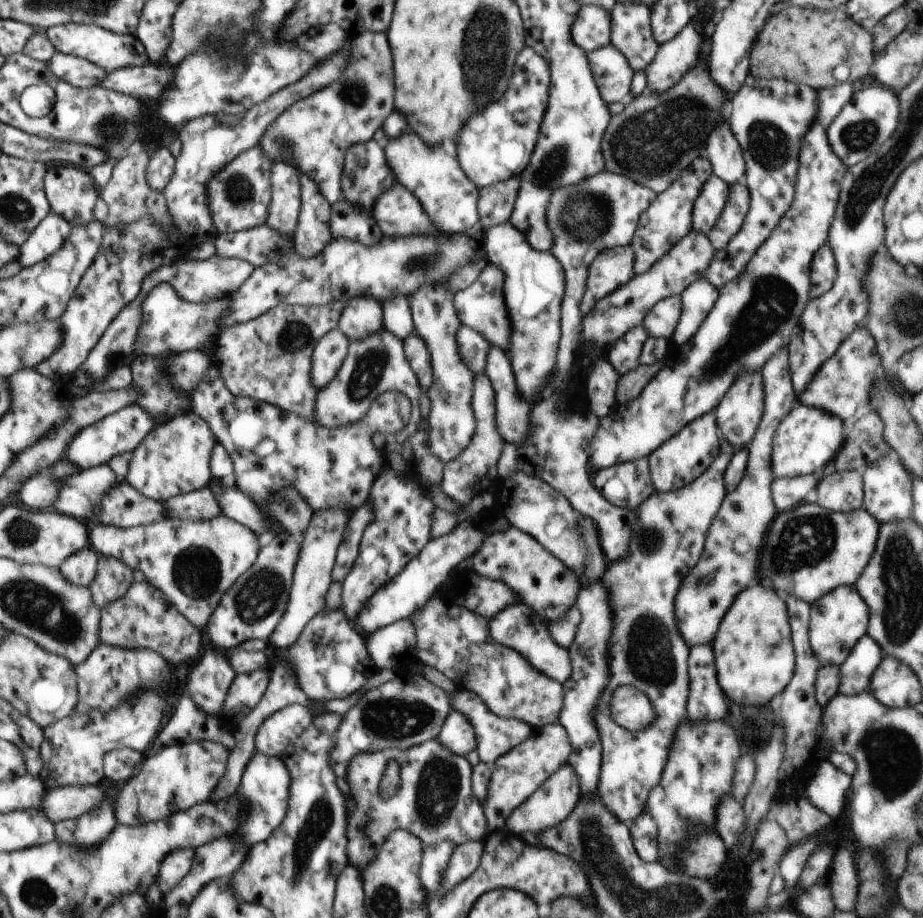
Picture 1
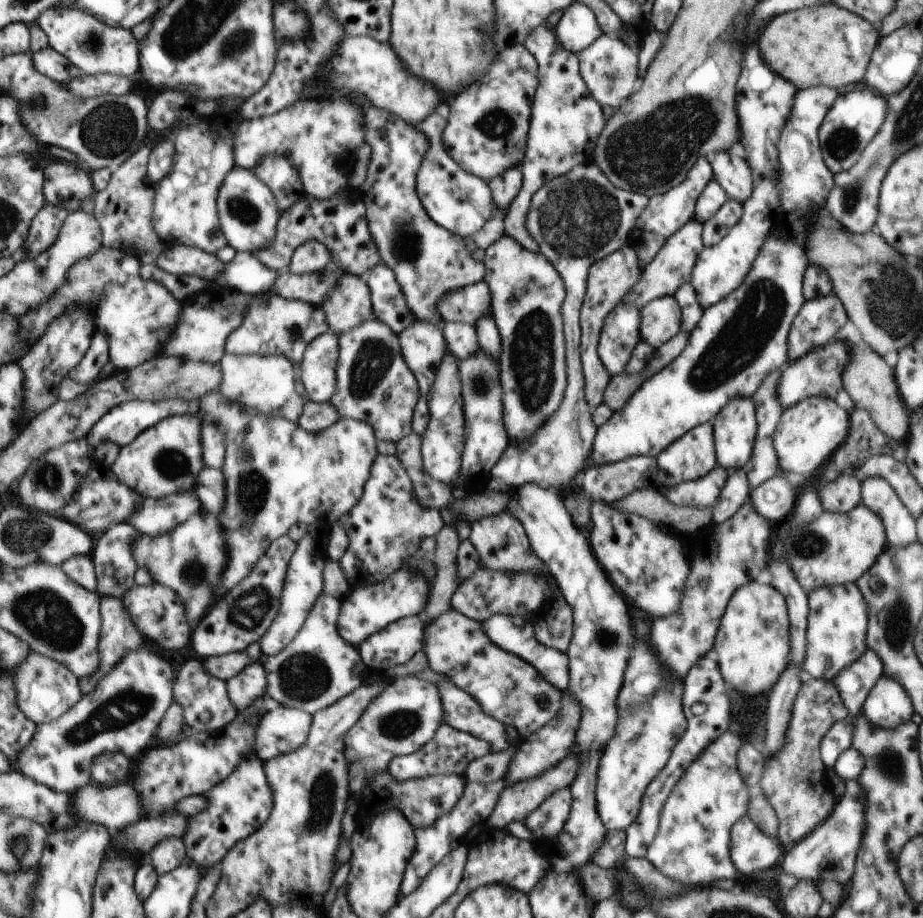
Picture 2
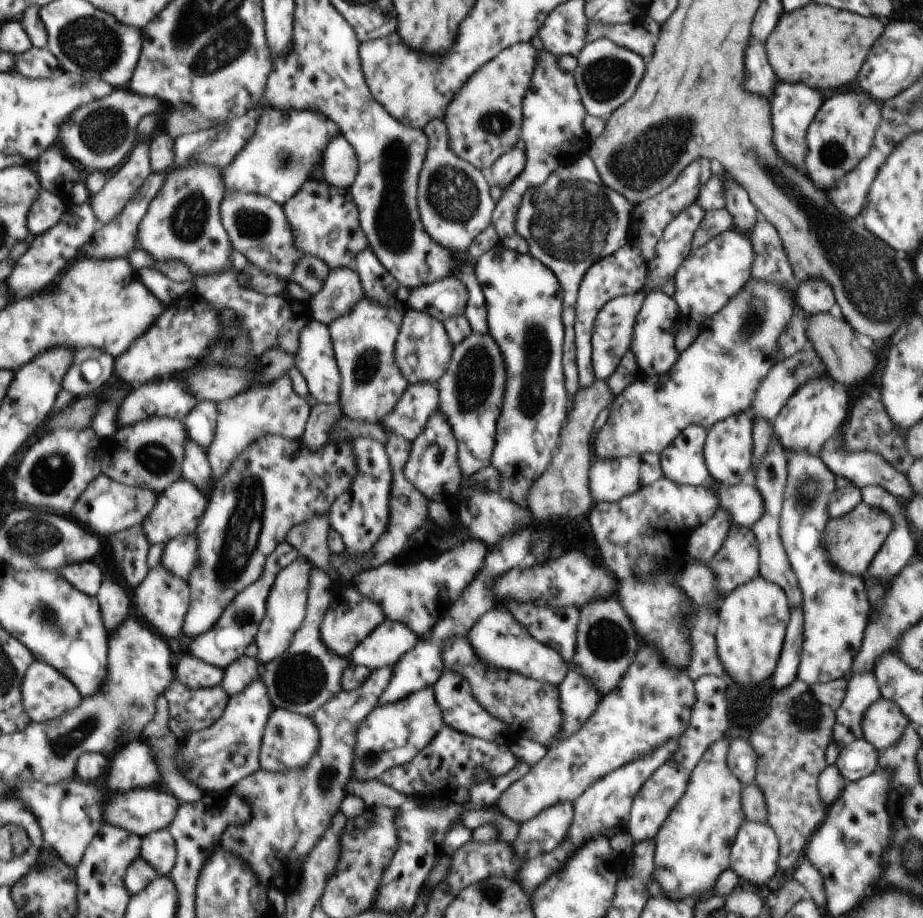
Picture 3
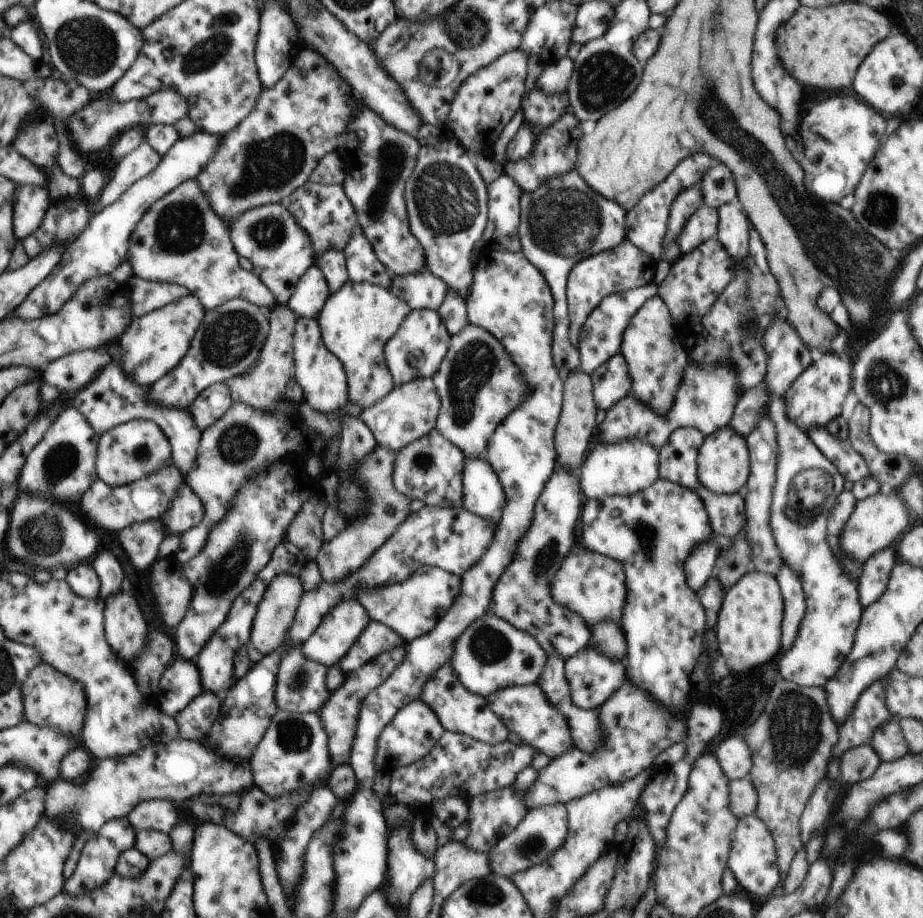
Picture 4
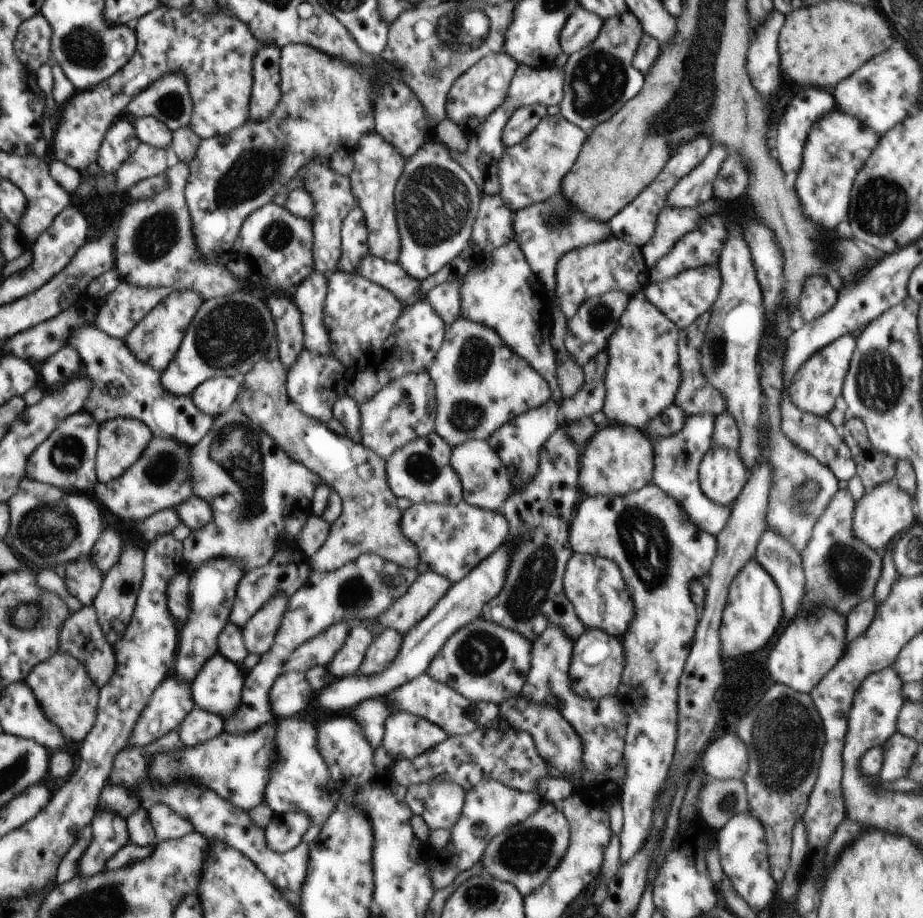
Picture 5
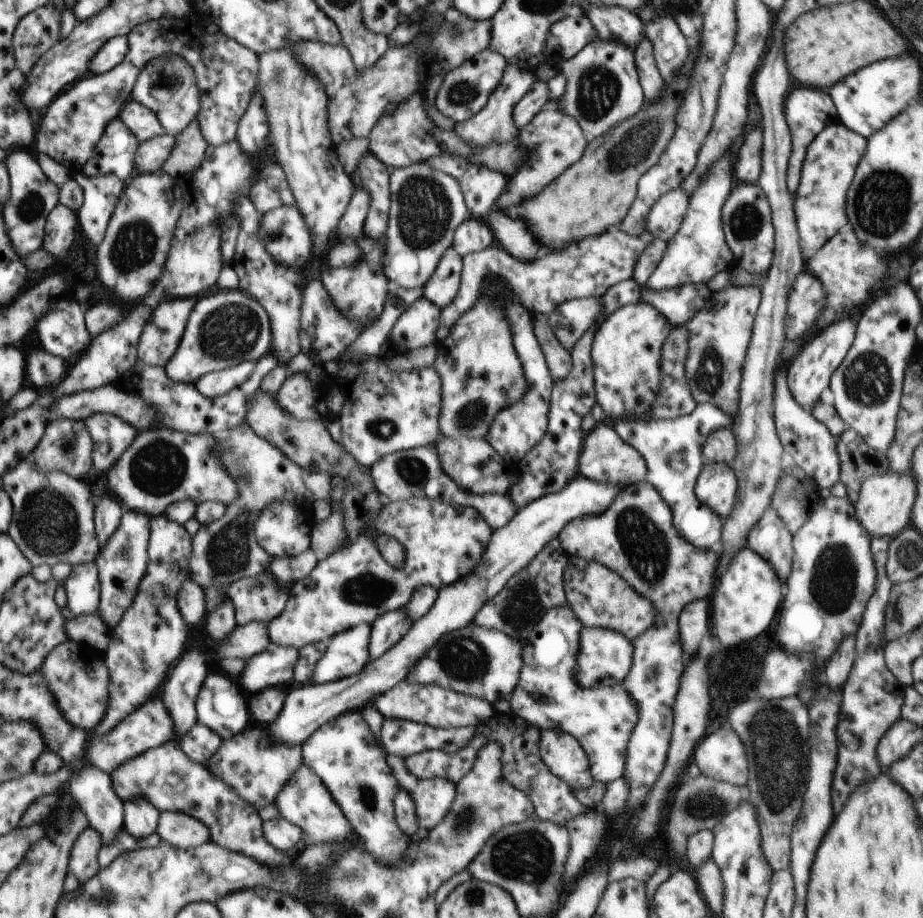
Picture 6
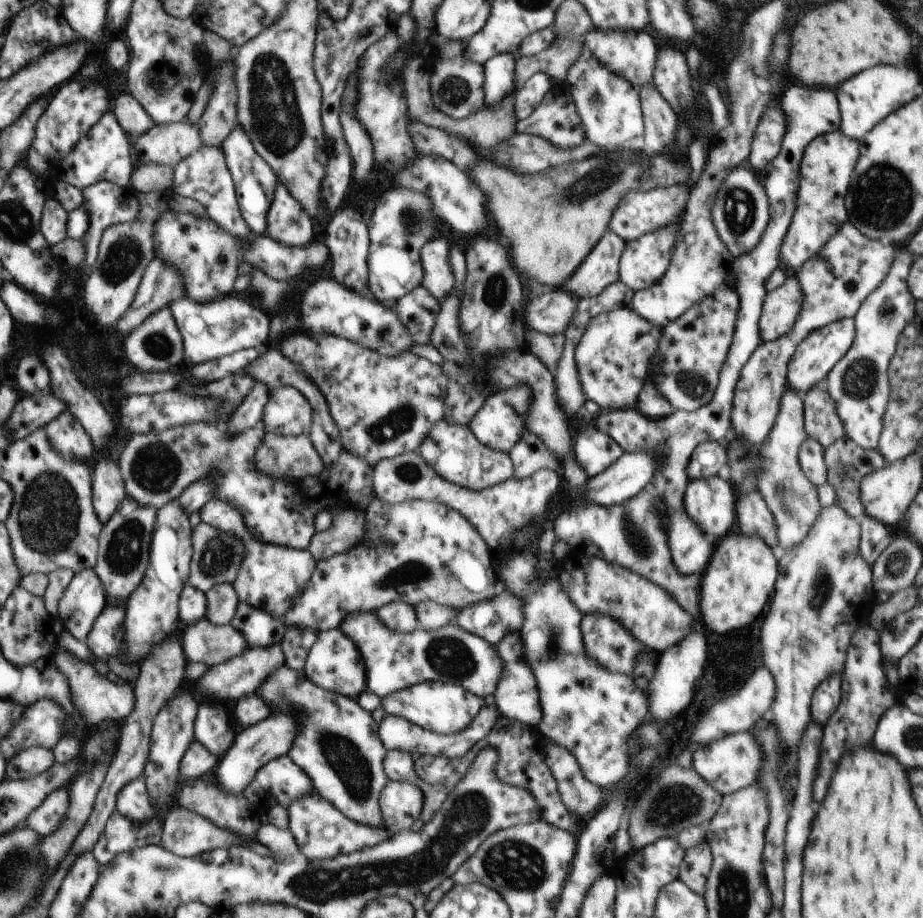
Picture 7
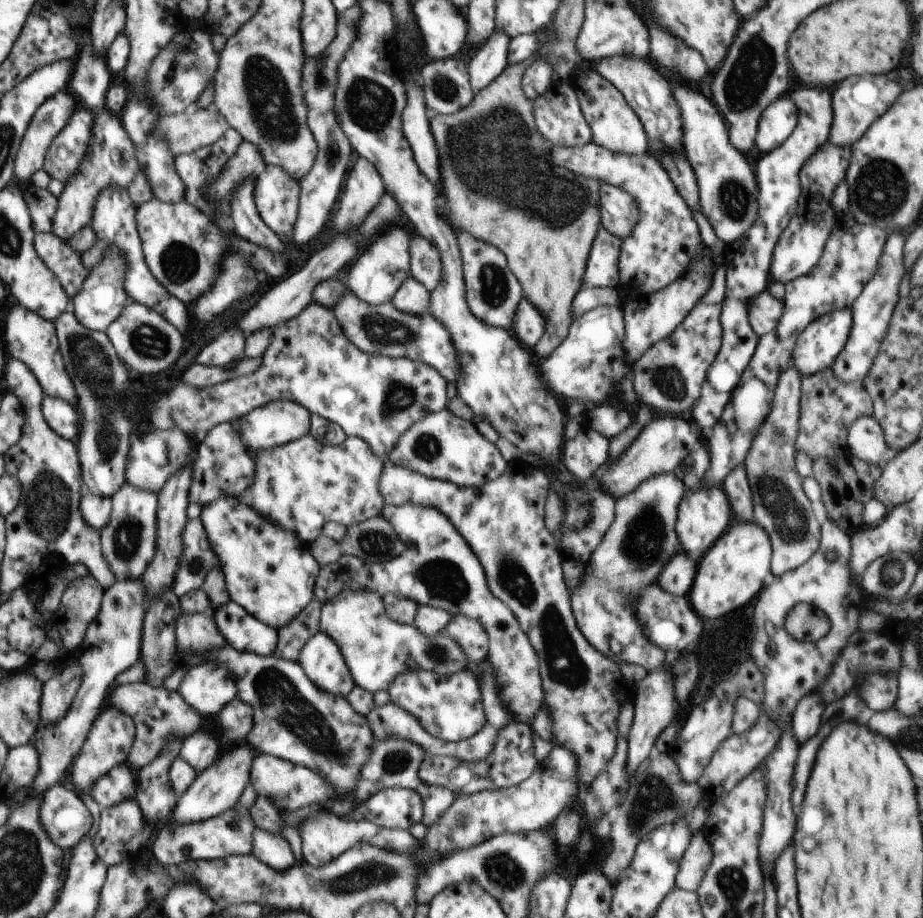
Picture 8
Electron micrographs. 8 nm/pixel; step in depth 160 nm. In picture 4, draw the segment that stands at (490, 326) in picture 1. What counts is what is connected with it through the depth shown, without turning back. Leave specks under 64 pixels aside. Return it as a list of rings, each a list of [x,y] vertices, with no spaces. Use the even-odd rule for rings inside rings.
[[[428,271],[414,272],[406,276],[392,275],[392,284],[388,290],[402,298],[412,309],[431,309],[438,311],[446,298],[448,286],[444,280]]]

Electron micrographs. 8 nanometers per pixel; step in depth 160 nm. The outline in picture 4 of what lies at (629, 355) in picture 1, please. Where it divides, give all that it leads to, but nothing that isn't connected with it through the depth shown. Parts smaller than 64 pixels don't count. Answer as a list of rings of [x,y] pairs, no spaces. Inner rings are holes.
[[[651,283],[644,287],[624,290],[606,296],[602,303],[598,304],[593,312],[590,312],[590,316],[582,324],[577,347],[580,358],[579,369],[591,376],[592,372],[604,364],[610,356],[621,353],[623,335],[630,325],[631,319],[650,298],[657,296],[657,293],[658,285]]]

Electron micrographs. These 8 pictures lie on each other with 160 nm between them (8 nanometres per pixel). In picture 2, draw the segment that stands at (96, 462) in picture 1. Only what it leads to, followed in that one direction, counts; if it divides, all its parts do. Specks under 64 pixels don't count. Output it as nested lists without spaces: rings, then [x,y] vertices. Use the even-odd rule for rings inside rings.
[[[172,399],[174,402],[170,406],[162,406],[160,401],[148,401],[148,400],[130,400],[124,402],[115,408],[112,408],[105,416],[102,416],[90,433],[87,435],[90,444],[96,449],[102,442],[113,442],[118,447],[127,446],[133,443],[135,439],[143,431],[158,424],[160,420],[165,420],[168,416],[177,416],[190,414],[190,416],[199,416],[200,402],[198,400],[183,400],[183,399]]]

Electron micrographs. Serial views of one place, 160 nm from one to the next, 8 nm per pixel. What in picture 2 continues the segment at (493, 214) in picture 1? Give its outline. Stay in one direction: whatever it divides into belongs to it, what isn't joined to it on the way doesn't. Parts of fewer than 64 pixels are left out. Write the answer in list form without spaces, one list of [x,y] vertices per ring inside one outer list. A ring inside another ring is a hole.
[[[518,162],[513,168],[508,168],[506,172],[502,172],[501,176],[496,176],[496,178],[492,178],[487,182],[490,190],[492,190],[492,201],[494,202],[495,210],[508,211],[514,196],[518,194],[523,184],[521,163]]]

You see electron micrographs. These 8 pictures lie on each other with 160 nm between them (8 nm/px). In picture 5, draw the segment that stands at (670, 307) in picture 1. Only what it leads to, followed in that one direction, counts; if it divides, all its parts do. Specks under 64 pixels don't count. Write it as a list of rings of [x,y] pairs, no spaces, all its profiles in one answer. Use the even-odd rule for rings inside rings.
[[[643,292],[629,298],[605,349],[608,365],[604,372],[606,396],[602,411],[607,425],[625,425],[640,430],[664,408],[673,405],[682,380],[678,370],[680,333],[676,324],[650,303]]]

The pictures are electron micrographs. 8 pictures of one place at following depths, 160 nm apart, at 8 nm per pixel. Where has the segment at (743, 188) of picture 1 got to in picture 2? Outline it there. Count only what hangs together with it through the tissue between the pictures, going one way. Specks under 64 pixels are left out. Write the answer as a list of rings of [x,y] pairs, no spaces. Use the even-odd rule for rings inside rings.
[[[728,200],[709,220],[703,223],[702,242],[704,247],[718,244],[742,217],[743,204]]]

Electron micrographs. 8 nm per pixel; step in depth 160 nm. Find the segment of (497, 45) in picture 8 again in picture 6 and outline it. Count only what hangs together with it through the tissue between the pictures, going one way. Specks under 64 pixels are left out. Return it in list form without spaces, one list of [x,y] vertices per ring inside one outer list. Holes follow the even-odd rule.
[[[508,63],[505,66],[498,88],[490,95],[486,106],[472,118],[464,120],[464,122],[452,123],[452,130],[454,130],[457,136],[470,142],[470,146],[486,147],[490,143],[503,145],[516,140],[519,130],[512,120],[515,104],[522,100],[522,97],[538,80],[531,69],[523,69],[518,65]]]

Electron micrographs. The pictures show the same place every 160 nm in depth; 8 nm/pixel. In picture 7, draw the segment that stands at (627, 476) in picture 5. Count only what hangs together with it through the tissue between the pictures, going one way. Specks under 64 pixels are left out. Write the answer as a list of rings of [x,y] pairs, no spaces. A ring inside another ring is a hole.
[[[591,423],[578,434],[574,442],[573,458],[576,458],[576,462],[590,478],[604,472],[623,452],[623,448],[614,439]]]

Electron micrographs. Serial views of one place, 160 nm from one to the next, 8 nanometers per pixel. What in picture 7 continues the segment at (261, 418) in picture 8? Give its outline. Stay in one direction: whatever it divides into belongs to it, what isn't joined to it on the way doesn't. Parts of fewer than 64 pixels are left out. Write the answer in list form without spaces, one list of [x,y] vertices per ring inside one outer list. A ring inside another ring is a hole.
[[[280,385],[270,390],[261,422],[264,432],[301,435],[308,432],[312,423],[312,407],[303,392],[290,385]]]

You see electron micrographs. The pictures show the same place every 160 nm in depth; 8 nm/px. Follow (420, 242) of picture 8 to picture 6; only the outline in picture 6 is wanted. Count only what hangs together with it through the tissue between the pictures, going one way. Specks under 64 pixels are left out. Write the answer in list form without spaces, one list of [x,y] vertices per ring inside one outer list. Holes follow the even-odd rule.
[[[452,247],[439,260],[434,274],[426,281],[423,296],[440,310],[446,308],[458,294],[461,285],[463,257]]]

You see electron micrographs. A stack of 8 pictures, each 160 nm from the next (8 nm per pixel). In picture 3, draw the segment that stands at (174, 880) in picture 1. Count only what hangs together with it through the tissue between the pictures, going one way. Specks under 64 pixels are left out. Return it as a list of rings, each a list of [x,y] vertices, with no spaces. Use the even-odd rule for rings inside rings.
[[[159,830],[144,835],[141,857],[156,870],[157,874],[169,875],[176,866],[177,845],[169,830]]]

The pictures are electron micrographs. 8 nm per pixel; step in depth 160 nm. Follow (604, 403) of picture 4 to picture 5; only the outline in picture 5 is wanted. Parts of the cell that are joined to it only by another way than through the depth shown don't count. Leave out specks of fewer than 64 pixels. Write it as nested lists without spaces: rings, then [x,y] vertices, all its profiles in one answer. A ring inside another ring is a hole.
[[[605,351],[582,365],[584,384],[574,396],[562,398],[558,402],[558,428],[546,438],[542,446],[538,474],[525,484],[516,482],[518,490],[515,490],[515,486],[512,488],[502,510],[510,526],[510,540],[516,542],[516,548],[510,556],[506,584],[502,592],[486,604],[482,616],[484,620],[522,634],[530,643],[538,640],[548,626],[561,627],[574,642],[586,630],[578,620],[571,600],[565,597],[563,588],[566,562],[572,556],[568,528],[580,500],[579,466],[583,449],[574,440],[570,440],[569,430],[570,424],[576,424],[582,417],[592,417],[603,410],[606,396],[604,372],[607,365],[608,356]]]

